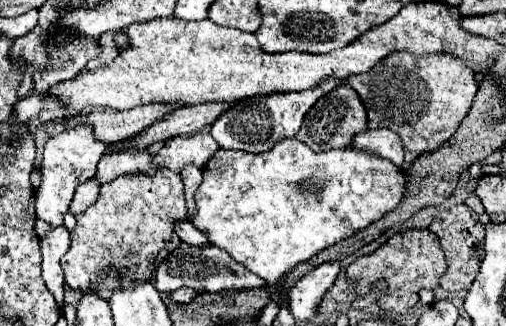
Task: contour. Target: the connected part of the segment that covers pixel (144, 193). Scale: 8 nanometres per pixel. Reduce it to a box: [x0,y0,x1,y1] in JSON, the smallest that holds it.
[61,167,187,301]

